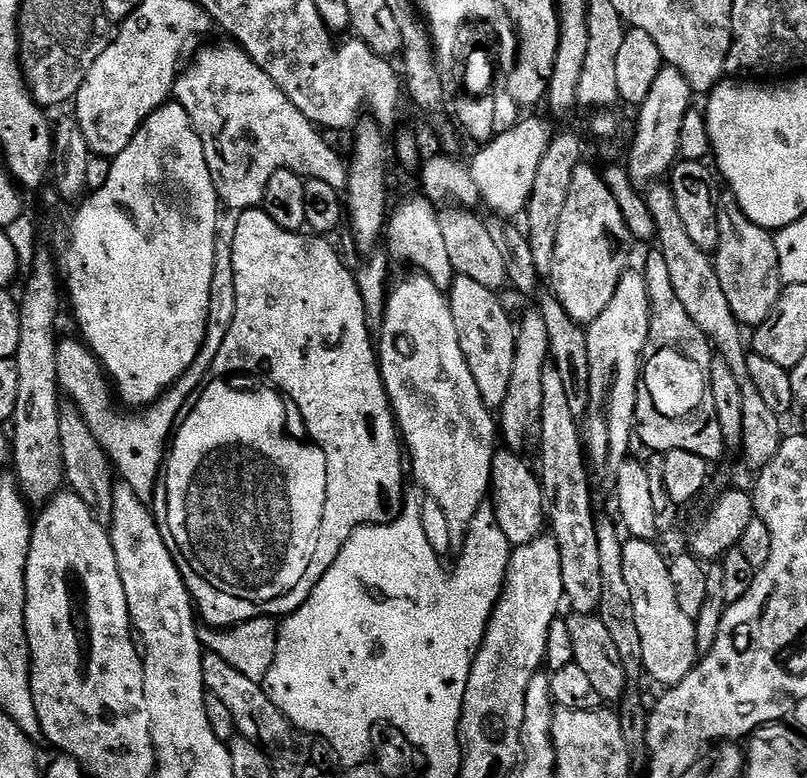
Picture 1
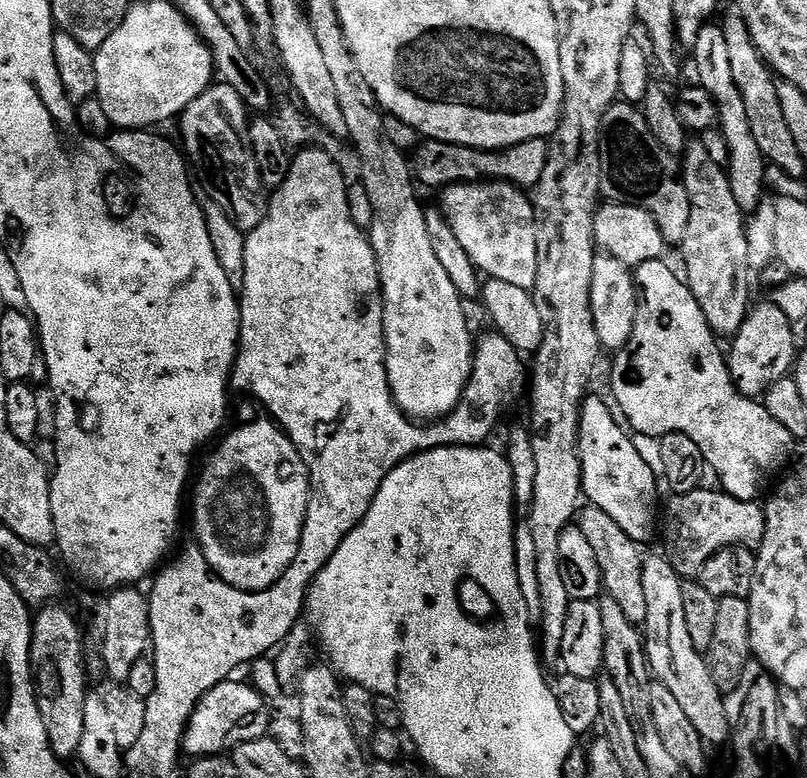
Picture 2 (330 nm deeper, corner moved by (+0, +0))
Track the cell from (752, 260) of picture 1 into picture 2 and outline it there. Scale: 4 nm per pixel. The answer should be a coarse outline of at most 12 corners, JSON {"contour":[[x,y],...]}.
{"contour":[[709,22],[690,49],[729,147],[734,202],[765,199],[766,161],[734,82],[726,34]]}

